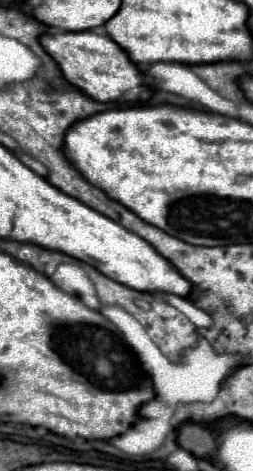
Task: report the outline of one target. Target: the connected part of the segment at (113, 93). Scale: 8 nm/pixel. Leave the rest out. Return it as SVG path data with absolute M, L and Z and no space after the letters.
M63 32L63 34L41 34L39 44L43 50L59 64L65 80L75 86L85 96L97 102L113 100L147 100L151 92L143 86L143 78L137 70L137 64L107 36L101 32Z

